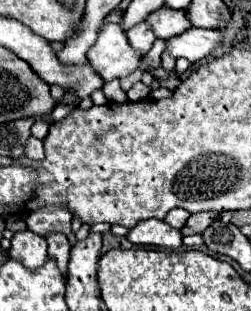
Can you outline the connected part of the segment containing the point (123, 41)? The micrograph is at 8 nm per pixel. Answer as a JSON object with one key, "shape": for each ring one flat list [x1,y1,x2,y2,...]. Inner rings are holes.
{"shape":[[104,25,98,35,96,45,88,51,88,61,104,81,112,81,114,77,126,77,136,71,142,63,144,55,130,47,126,33,120,25]]}

